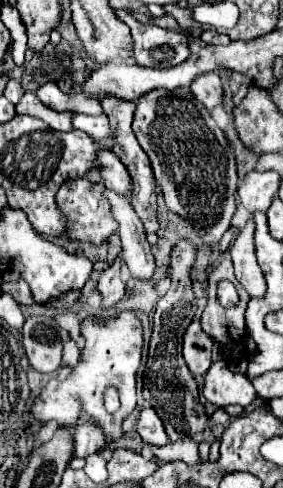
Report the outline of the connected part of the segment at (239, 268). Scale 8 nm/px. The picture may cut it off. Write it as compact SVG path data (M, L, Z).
M249 221L239 231L229 253L231 253L233 265L235 265L235 277L245 287L249 297L263 297L267 293L267 283L265 283L263 271L255 259L253 231L255 231L255 223Z

